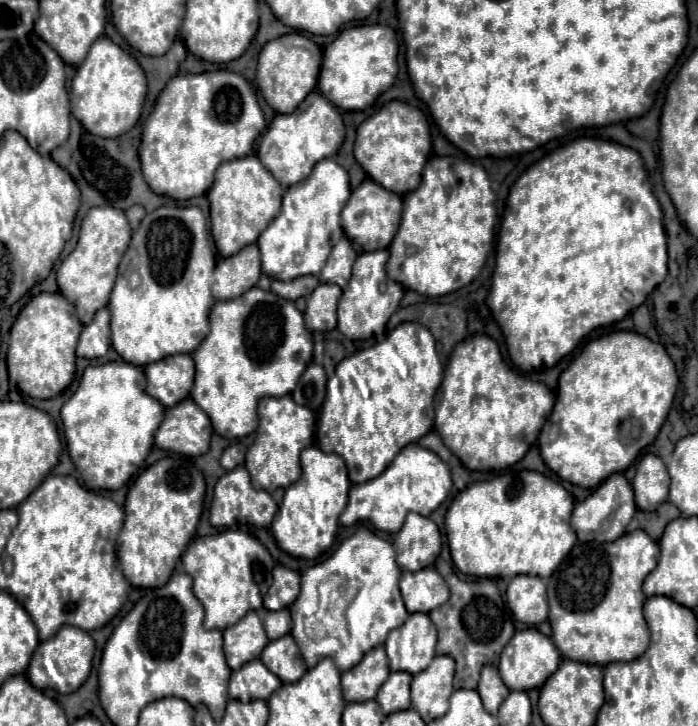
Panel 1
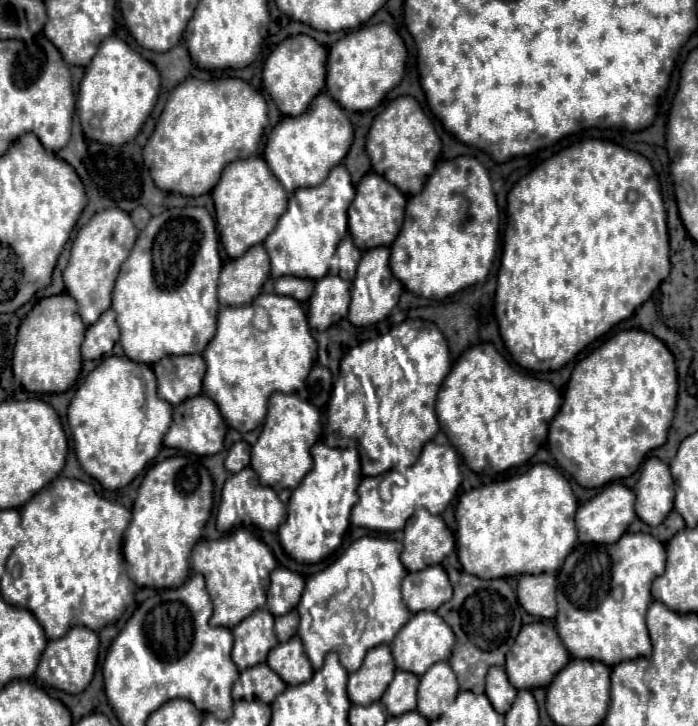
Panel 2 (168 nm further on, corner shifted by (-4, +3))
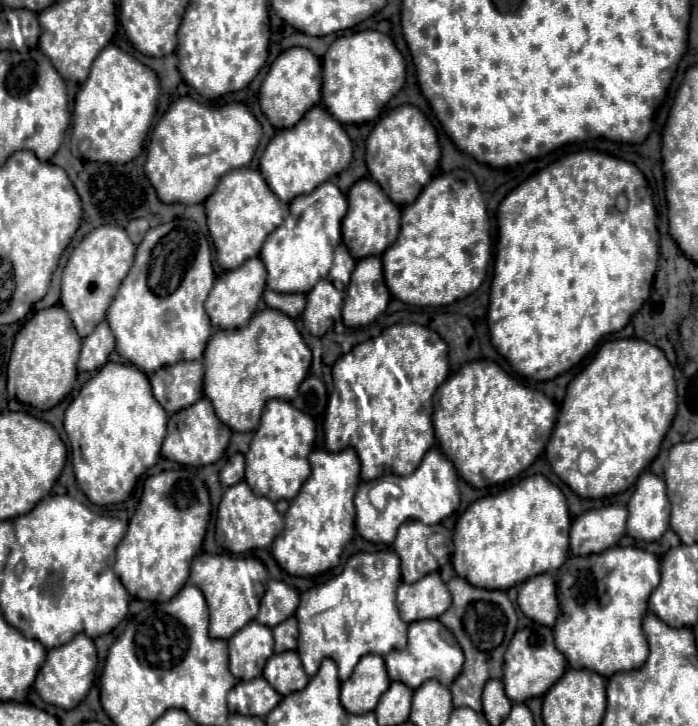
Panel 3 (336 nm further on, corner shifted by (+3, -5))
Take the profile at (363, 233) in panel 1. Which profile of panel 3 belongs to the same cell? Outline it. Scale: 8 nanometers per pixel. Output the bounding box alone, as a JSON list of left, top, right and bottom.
[342,178,400,260]

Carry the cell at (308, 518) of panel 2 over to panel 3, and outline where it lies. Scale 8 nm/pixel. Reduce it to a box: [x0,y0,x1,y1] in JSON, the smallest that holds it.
[272,448,360,576]

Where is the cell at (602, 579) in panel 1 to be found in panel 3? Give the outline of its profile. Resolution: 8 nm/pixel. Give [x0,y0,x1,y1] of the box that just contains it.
[554,546,660,678]

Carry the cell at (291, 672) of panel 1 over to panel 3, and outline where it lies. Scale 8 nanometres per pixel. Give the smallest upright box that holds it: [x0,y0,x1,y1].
[264,652,308,696]

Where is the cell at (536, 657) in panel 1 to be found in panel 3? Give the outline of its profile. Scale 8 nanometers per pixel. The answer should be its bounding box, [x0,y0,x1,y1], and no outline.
[504,624,566,702]

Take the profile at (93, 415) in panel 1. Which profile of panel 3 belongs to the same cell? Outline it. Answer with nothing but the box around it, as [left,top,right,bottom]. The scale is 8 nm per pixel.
[64,362,166,506]

